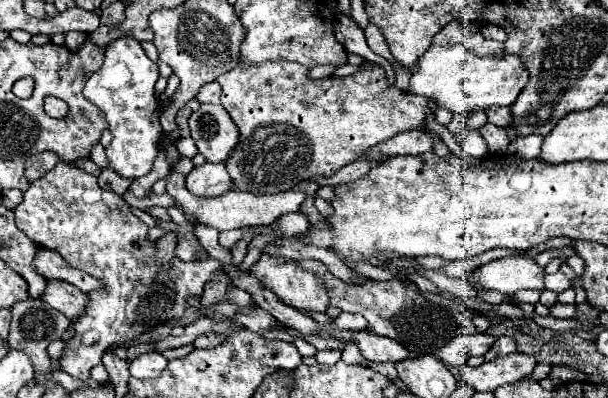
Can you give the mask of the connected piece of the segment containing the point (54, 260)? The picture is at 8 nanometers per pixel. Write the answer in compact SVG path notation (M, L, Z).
M47 248L39 250L33 260L33 268L43 274L47 280L63 280L67 284L77 286L81 292L93 292L93 290L103 290L103 282L97 278L71 268L57 252L51 252Z

